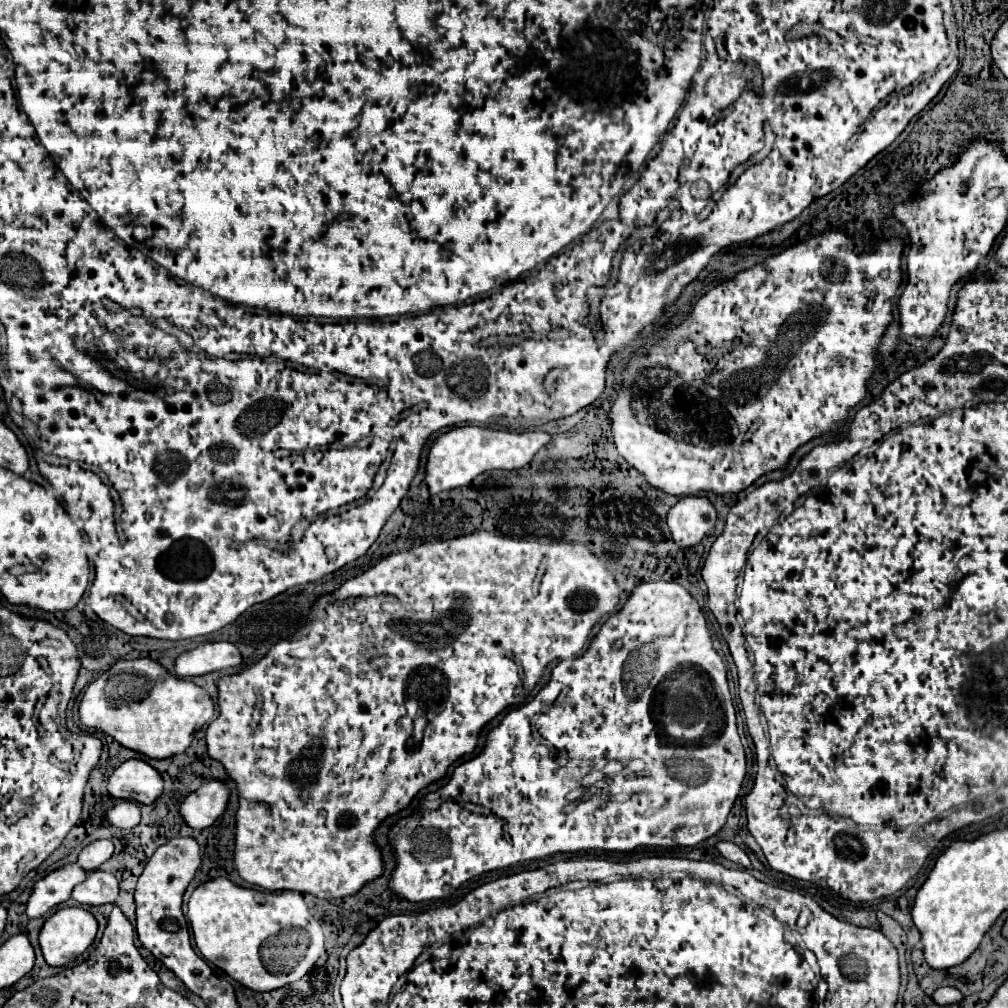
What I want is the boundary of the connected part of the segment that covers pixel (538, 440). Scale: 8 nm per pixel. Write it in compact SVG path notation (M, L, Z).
M458 426L444 432L428 452L428 466L426 466L426 484L430 494L438 494L444 490L454 490L460 486L470 484L476 476L488 470L516 470L526 466L532 456L546 446L550 440L548 432L528 430L528 432L508 432L508 430L494 430L482 426Z

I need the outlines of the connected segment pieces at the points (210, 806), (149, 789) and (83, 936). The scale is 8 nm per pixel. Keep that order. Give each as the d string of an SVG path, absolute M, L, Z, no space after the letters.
M208 780L180 806L180 814L192 828L208 828L226 810L230 786L224 780Z
M130 758L120 764L110 780L108 794L122 800L152 804L164 792L164 778L142 758Z
M76 906L54 912L40 930L40 948L50 966L68 966L94 942L96 918Z

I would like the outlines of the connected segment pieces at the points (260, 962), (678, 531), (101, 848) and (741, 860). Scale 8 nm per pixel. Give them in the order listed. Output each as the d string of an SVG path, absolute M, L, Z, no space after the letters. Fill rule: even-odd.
M220 876L200 884L192 892L188 902L188 920L192 924L194 940L202 956L254 992L276 990L300 980L310 972L310 968L324 952L324 934L320 922L310 914L302 896L292 890L260 892L258 888L244 888Z
M682 496L668 512L668 526L680 548L696 546L712 532L716 508L706 496Z
M94 840L86 848L82 848L78 856L78 864L86 872L98 870L112 856L112 852L114 852L114 844L110 840Z
M718 842L716 848L720 850L720 854L722 854L726 860L732 860L732 862L744 866L744 868L750 866L750 858L748 858L748 854L746 854L740 846L736 846L736 844L732 844L732 842Z

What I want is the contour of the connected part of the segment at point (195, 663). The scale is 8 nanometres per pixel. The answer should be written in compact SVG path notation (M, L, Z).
M206 642L176 658L176 674L182 678L226 670L242 664L242 654L232 642Z

